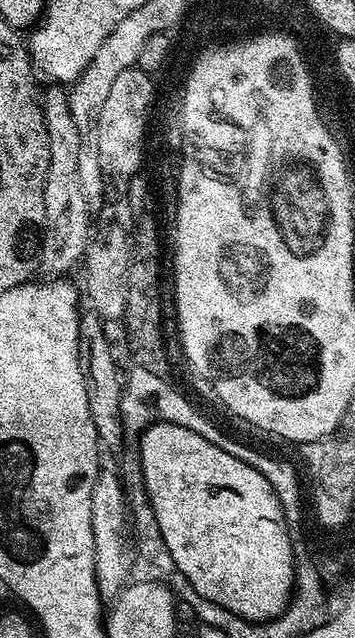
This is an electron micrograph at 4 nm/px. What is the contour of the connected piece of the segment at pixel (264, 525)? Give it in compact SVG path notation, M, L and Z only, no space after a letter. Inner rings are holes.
M155 422L139 434L138 441L139 476L147 493L147 501L152 504L158 519L158 531L162 531L162 539L166 539L166 551L170 551L174 558L176 573L188 580L196 592L195 596L201 601L213 601L231 613L238 609L240 616L247 621L274 620L294 596L296 555L283 507L271 483L242 459L227 454L222 447L210 443L210 439L181 425ZM231 589L240 593L240 606L231 601Z

